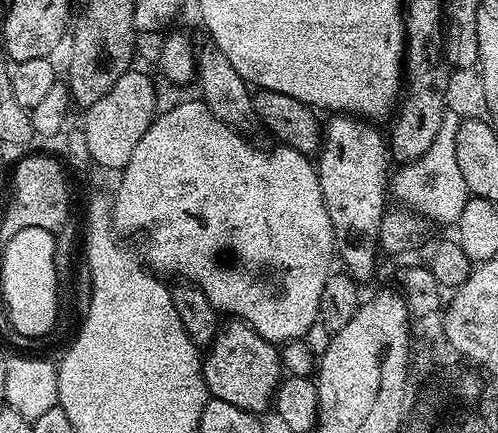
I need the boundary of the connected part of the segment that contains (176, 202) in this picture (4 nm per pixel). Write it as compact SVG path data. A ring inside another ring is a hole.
M202 100L183 102L180 106L165 111L164 114L162 111L151 123L145 136L137 140L137 148L133 148L133 156L129 156L129 164L121 171L123 179L119 182L119 191L116 192L115 198L113 197L111 221L120 235L135 234L138 230L147 234L147 247L144 248L142 257L156 275L166 276L168 279L179 278L175 280L182 280L184 283L201 288L201 292L209 296L209 300L215 305L220 315L248 322L265 340L276 344L286 344L306 336L311 325L320 317L321 292L328 275L333 270L331 258L333 262L337 254L335 233L333 224L329 220L329 212L325 208L316 163L308 155L288 146L276 145L275 150L263 151L247 141L251 140L233 127L226 126L221 120L217 120L217 116L213 116L213 112Z

